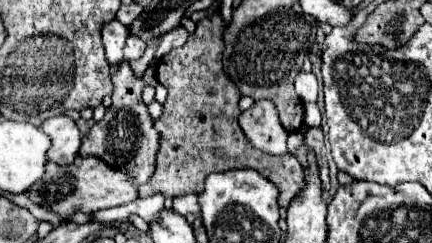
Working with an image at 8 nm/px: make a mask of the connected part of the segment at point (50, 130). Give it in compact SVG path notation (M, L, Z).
M66 114L54 116L42 124L42 130L52 138L52 148L48 150L48 160L56 164L72 162L80 150L82 136L74 120Z

